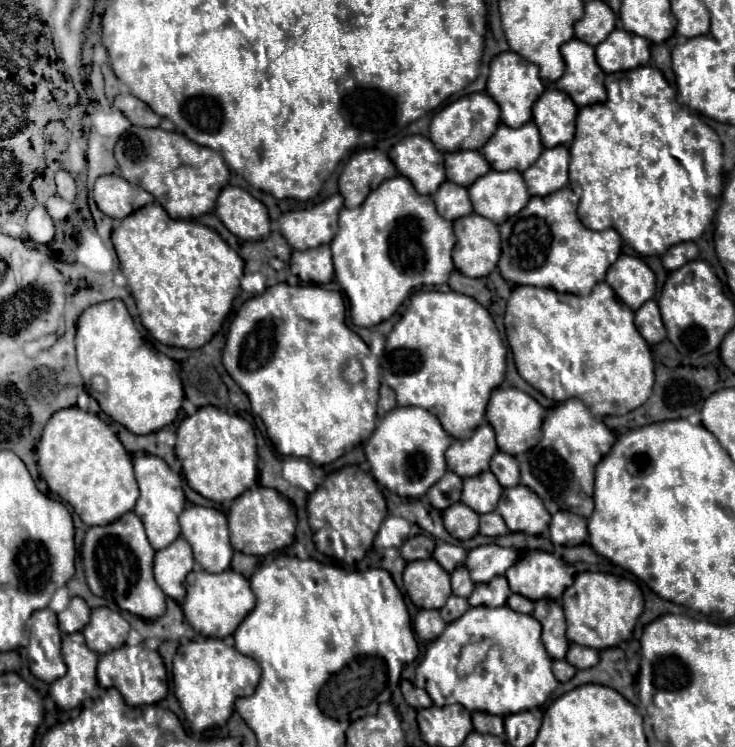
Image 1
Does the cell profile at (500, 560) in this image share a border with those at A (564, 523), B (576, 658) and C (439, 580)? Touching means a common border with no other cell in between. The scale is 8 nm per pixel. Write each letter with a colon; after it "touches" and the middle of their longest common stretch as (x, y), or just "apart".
A: apart
B: apart
C: apart

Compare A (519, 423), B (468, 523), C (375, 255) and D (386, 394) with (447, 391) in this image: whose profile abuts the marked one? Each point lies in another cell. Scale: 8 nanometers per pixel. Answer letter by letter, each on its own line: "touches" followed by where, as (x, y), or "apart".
A: touches (489, 400)
B: apart
C: touches (418, 289)
D: touches (392, 390)

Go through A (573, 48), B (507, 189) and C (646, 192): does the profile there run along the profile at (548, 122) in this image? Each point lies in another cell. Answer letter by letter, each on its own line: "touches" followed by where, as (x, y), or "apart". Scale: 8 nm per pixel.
A: touches (567, 95)
B: apart
C: touches (574, 128)

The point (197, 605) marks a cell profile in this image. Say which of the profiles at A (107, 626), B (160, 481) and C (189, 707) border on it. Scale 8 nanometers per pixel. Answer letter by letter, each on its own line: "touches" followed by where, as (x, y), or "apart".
A: apart
B: apart
C: touches (210, 637)

